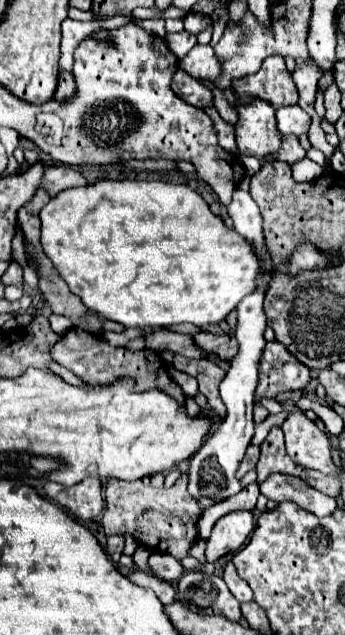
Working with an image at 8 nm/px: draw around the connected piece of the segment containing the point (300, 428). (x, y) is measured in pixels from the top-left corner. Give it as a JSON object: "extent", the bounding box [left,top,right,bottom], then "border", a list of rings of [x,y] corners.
{"extent":[281,399,329,467],"border":[[[287,399],[281,401],[281,407],[287,413],[287,419],[281,427],[285,433],[285,445],[289,457],[303,467],[311,467],[313,455],[329,455],[327,435],[319,431],[315,423],[305,417],[305,413],[297,407],[297,403]]]}

